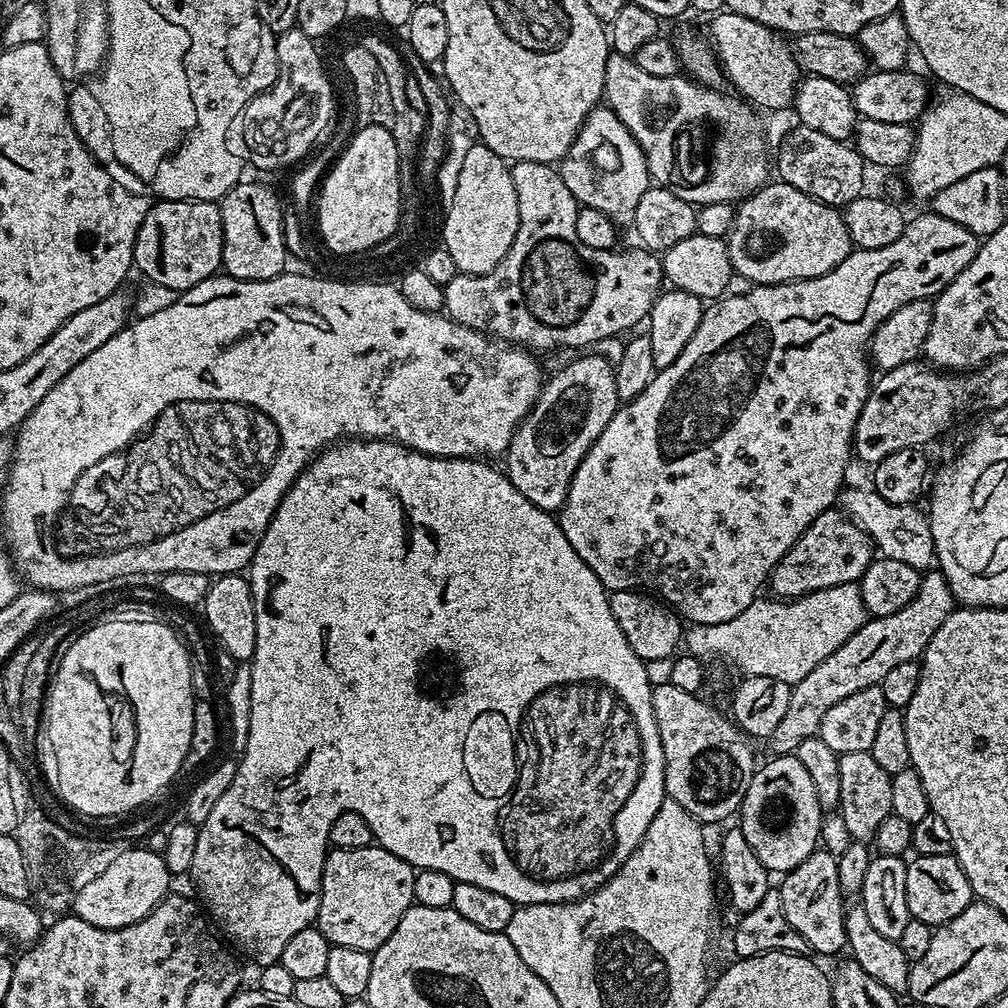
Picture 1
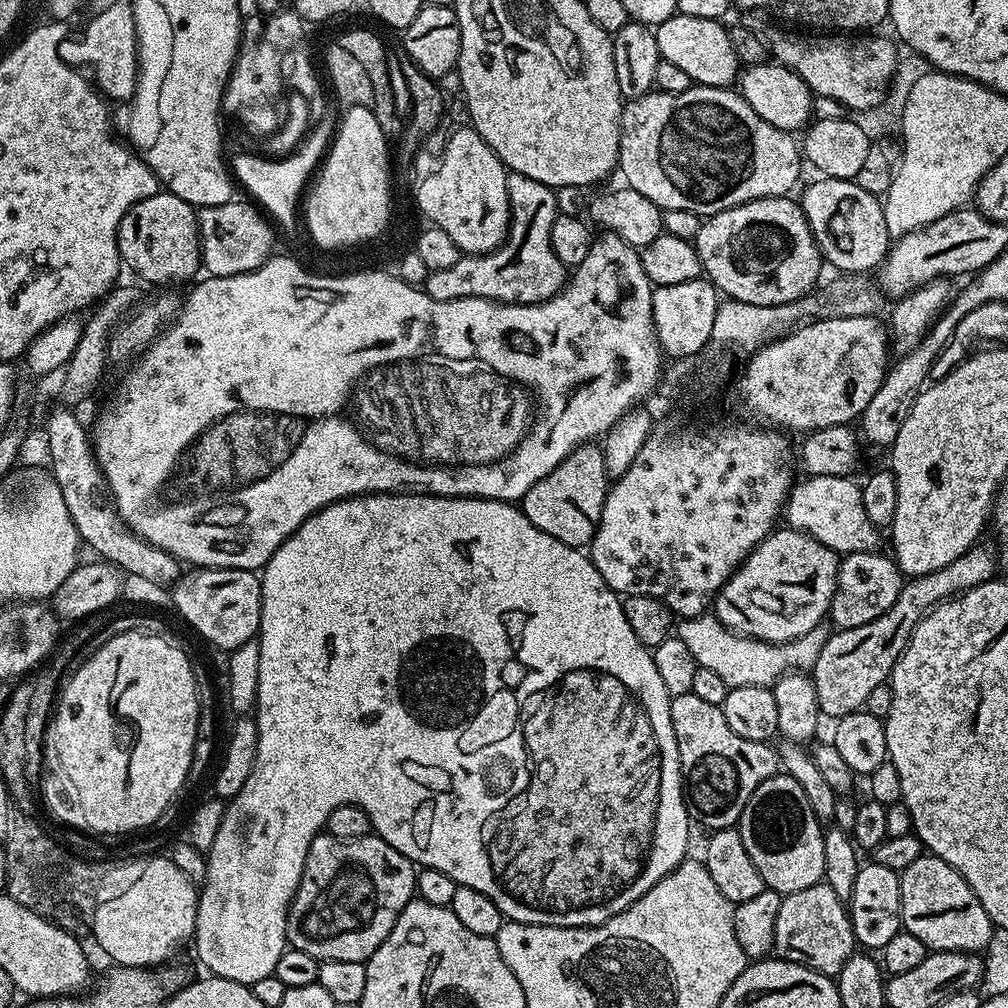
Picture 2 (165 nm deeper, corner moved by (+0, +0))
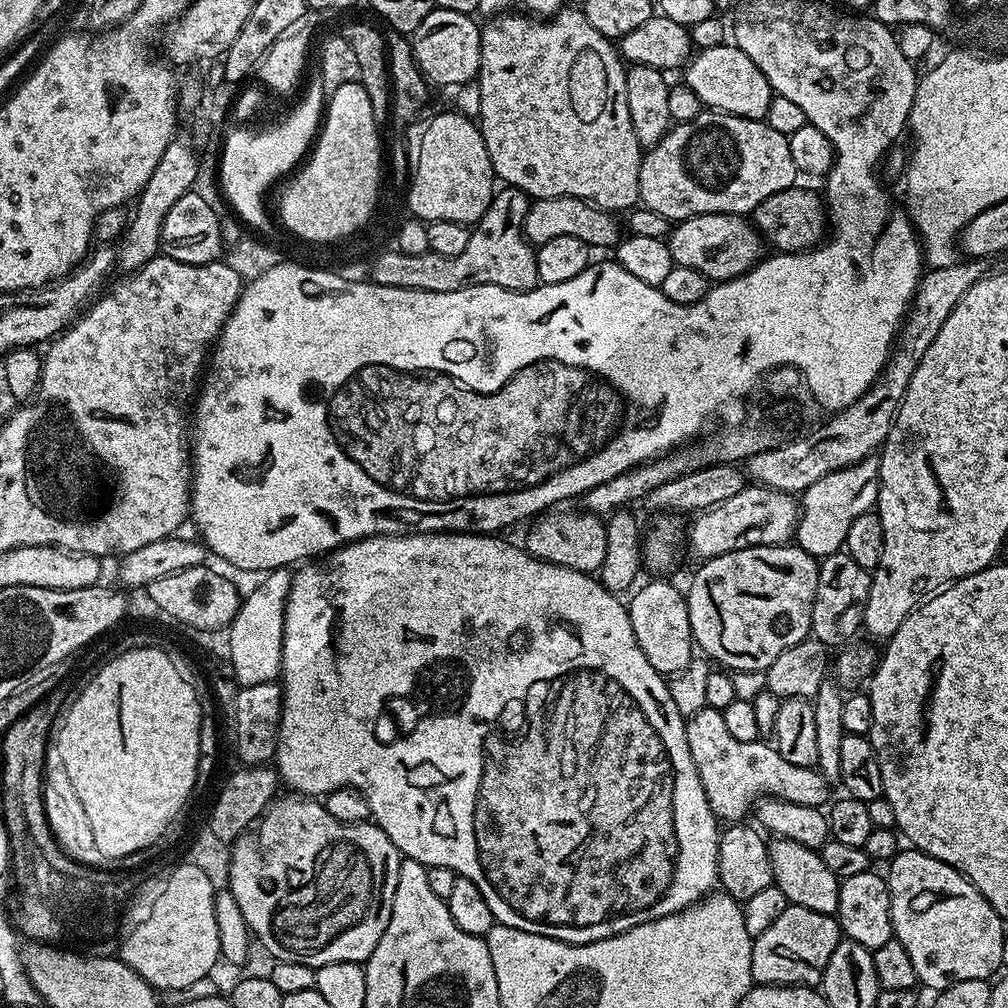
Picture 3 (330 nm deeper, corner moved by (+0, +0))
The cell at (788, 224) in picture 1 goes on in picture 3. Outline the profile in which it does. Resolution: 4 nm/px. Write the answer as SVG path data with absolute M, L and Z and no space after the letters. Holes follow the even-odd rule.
M702 214L679 221L669 231L668 249L675 266L690 266L709 282L733 280L749 272L765 255L765 241L756 231L751 219L730 214Z

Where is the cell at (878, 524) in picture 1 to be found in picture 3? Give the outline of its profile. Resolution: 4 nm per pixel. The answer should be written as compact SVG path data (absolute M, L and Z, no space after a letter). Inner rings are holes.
M746 486L734 498L704 509L693 520L696 521L686 528L686 548L697 556L697 561L703 562L743 548L789 543L800 521L800 506L795 495L773 488Z

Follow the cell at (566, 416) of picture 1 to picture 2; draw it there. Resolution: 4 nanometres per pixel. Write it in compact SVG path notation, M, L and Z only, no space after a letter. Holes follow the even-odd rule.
M595 443L581 444L546 478L542 478L530 490L526 490L522 507L526 518L538 530L550 534L550 538L558 538L558 542L566 542L566 546L583 549L591 545L596 527L600 524L600 515L604 499L610 487L610 477L604 465L603 451Z

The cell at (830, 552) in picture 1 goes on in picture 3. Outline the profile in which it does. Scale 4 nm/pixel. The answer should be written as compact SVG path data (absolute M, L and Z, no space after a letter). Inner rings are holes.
M791 543L775 544L734 550L705 560L699 567L692 576L692 585L686 588L690 630L695 647L699 651L701 648L709 661L717 660L721 669L765 673L782 650L790 650L790 646L809 639L814 594L818 590L817 557Z

